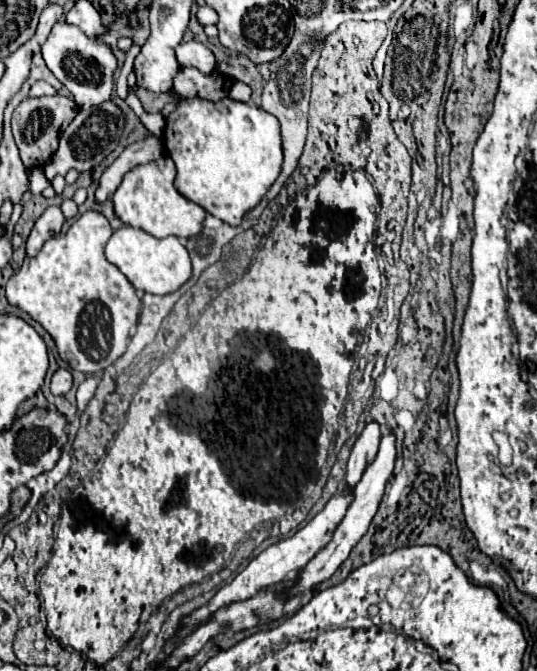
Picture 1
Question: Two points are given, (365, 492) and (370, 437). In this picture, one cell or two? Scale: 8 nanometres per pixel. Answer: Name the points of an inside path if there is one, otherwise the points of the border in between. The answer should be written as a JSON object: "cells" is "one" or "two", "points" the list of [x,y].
{"cells":"two","points":[[354,487],[362,478],[362,473],[366,470],[367,464],[370,464],[371,460],[375,459],[382,433]]}

